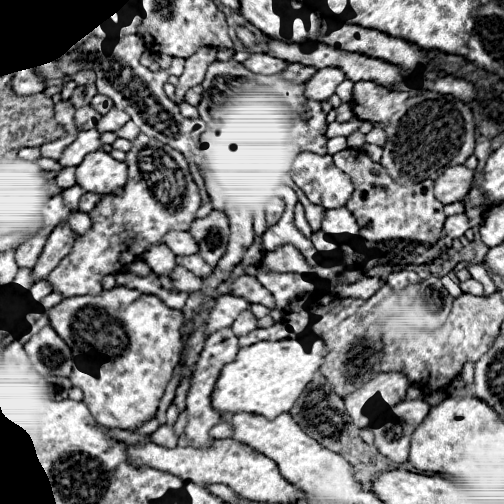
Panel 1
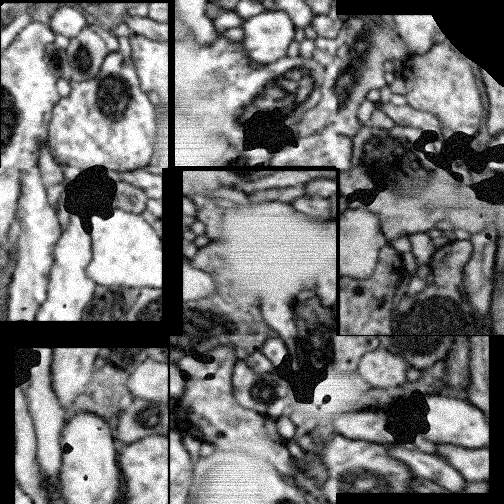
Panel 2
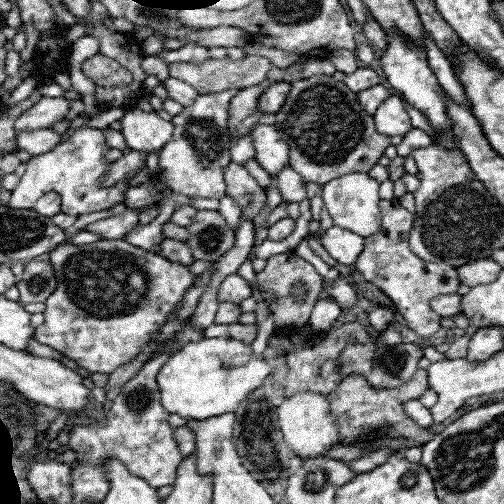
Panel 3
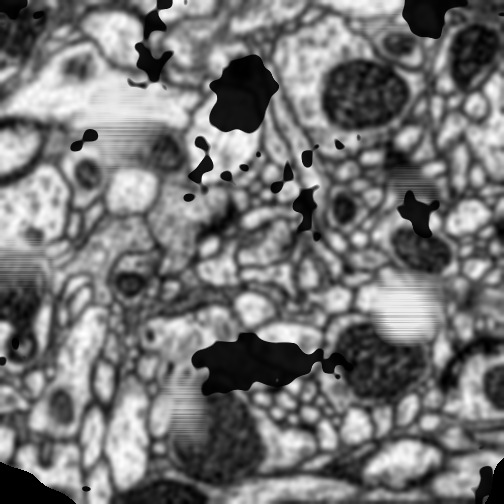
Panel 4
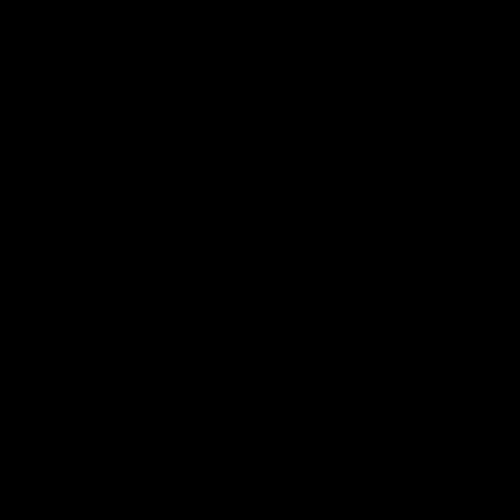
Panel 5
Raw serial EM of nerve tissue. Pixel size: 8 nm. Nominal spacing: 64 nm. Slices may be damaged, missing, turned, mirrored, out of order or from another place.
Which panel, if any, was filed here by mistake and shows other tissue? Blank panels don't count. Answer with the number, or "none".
none

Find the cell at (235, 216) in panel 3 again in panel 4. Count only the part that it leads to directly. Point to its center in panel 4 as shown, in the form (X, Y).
(359, 239)

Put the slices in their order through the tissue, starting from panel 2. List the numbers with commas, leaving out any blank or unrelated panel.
2, 1, 4, 3

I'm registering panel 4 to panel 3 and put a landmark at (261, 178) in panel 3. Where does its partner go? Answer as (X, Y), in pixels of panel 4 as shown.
(363, 278)

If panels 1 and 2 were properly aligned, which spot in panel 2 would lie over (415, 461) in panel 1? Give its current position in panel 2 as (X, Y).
(126, 449)

